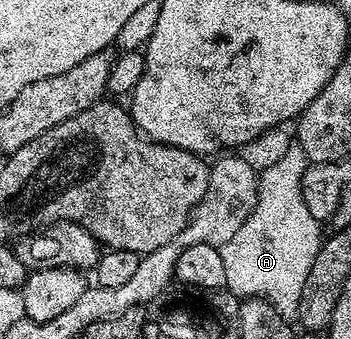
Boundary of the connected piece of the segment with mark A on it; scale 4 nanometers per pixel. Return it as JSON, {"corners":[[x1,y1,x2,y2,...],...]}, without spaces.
{"corners":[[294,142,280,162,261,169,258,201,248,222,221,247,226,287,239,298,264,298,284,318,297,313,300,290,304,290,304,282,324,239,323,225,312,218,312,210,304,203,302,179,307,167,304,150]]}

